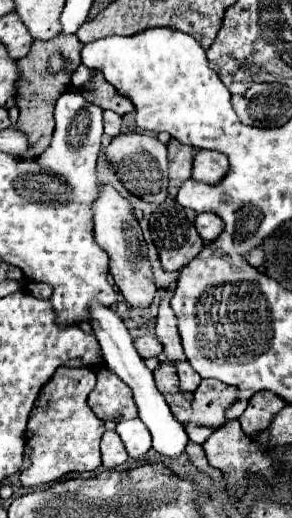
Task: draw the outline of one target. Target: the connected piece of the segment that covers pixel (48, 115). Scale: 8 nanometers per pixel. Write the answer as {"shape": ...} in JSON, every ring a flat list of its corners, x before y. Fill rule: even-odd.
{"shape":[[58,34,52,40,34,40,30,54,24,56,22,60,18,60,20,72,22,72,22,80,18,82,18,90,16,90,16,106,20,108,20,118,16,122,16,128,20,132,26,134,28,144,30,144,30,152,26,152,24,158,38,158,50,144,52,140,52,132,54,132,54,104,58,100,58,96,62,96,68,88,70,88,70,72,76,70,76,66,80,64,80,50,82,50,82,42,78,40,78,36,62,36],[54,54,62,54,68,62,70,62,70,72,66,74,50,74,46,70,46,62,50,56]]}

